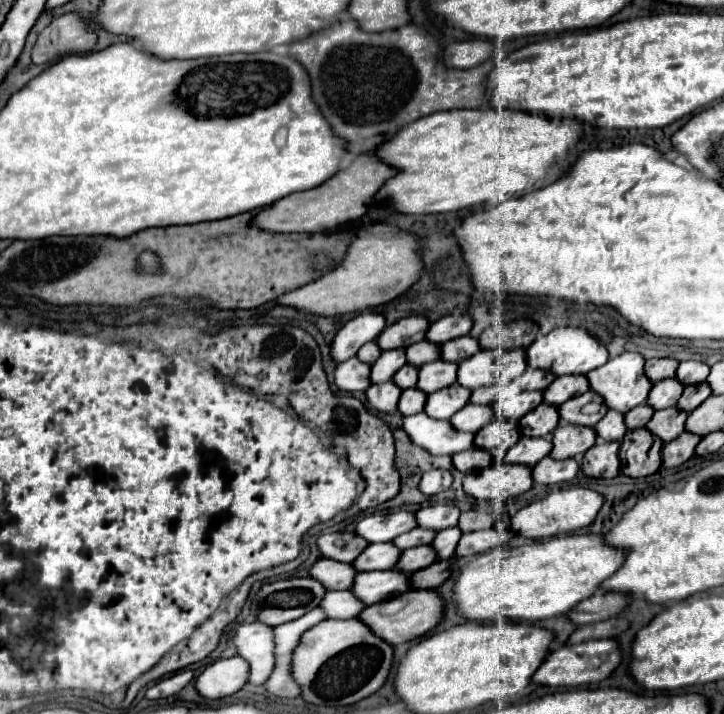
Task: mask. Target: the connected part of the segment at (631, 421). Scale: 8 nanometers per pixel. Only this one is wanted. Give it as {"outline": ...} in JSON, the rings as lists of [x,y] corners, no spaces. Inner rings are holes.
{"outline":[[[647,403],[637,405],[637,407],[633,407],[629,413],[625,413],[625,425],[627,425],[629,429],[645,427],[645,425],[649,423],[649,419],[651,419],[653,413],[655,413],[655,411],[653,411],[651,405],[647,405]]]}

